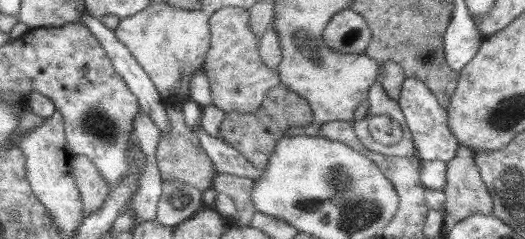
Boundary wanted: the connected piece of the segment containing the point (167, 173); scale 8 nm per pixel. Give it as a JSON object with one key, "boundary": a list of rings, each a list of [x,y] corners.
{"boundary":[[[179,103],[169,104],[166,113],[168,122],[170,122],[171,134],[169,136],[160,136],[156,152],[162,180],[180,180],[194,186],[202,193],[209,190],[209,188],[212,188],[213,179],[217,173],[211,159],[203,151],[199,138],[186,125],[184,112],[182,108],[179,108]]]}

